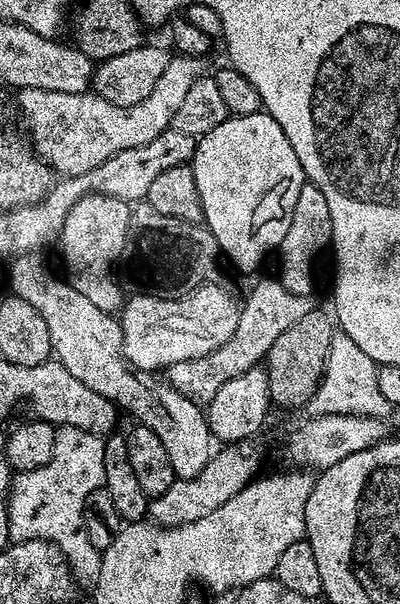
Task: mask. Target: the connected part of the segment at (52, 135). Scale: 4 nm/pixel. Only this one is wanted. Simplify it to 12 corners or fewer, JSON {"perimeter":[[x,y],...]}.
{"perimeter":[[174,55],[141,104],[20,89],[34,152],[87,174],[159,138],[203,75]]}

